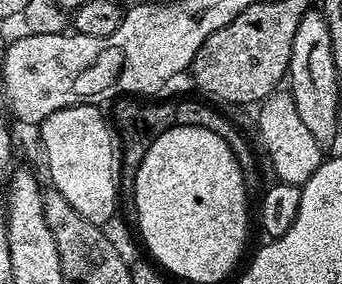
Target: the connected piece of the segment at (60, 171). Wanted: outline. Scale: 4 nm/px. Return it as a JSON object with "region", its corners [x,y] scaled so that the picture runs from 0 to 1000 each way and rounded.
{"region":[[[225,366],[140,401],[140,415],[117,440],[123,521],[135,532],[135,592],[146,602],[143,644],[175,683],[187,683],[199,711],[211,711],[222,754],[289,796],[325,775],[348,743],[345,655],[357,630],[357,496],[313,398],[307,408],[298,387],[284,366]]]}

